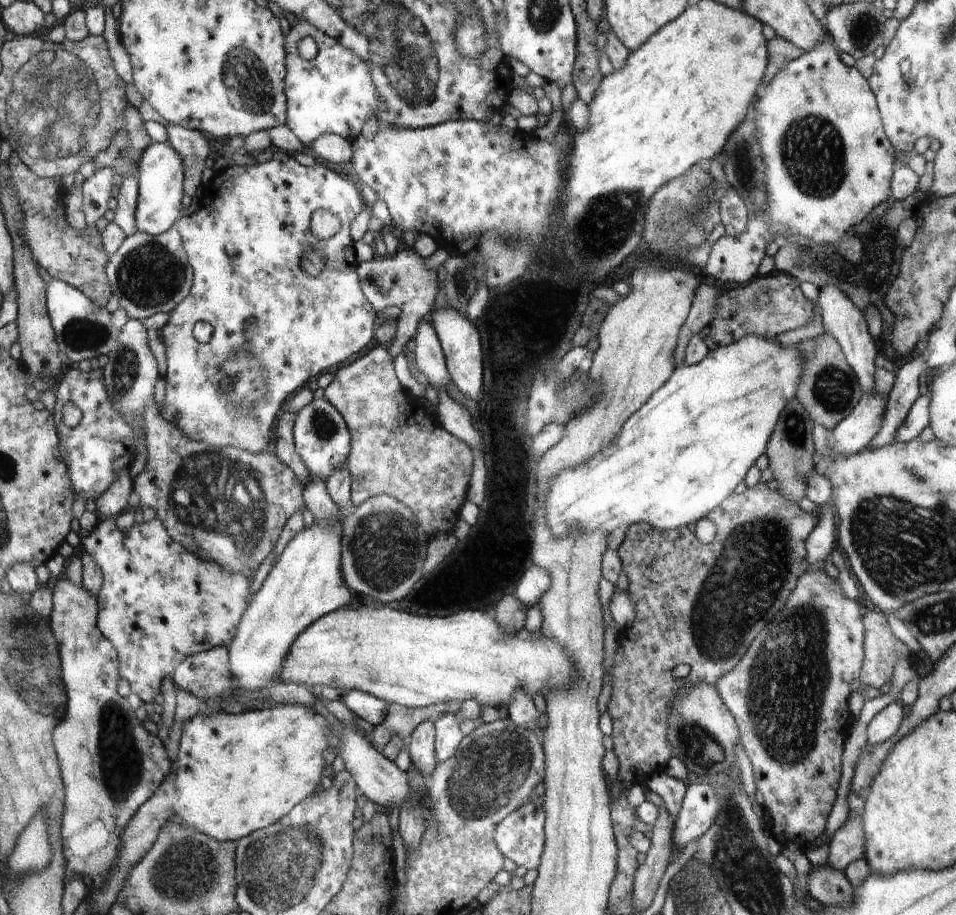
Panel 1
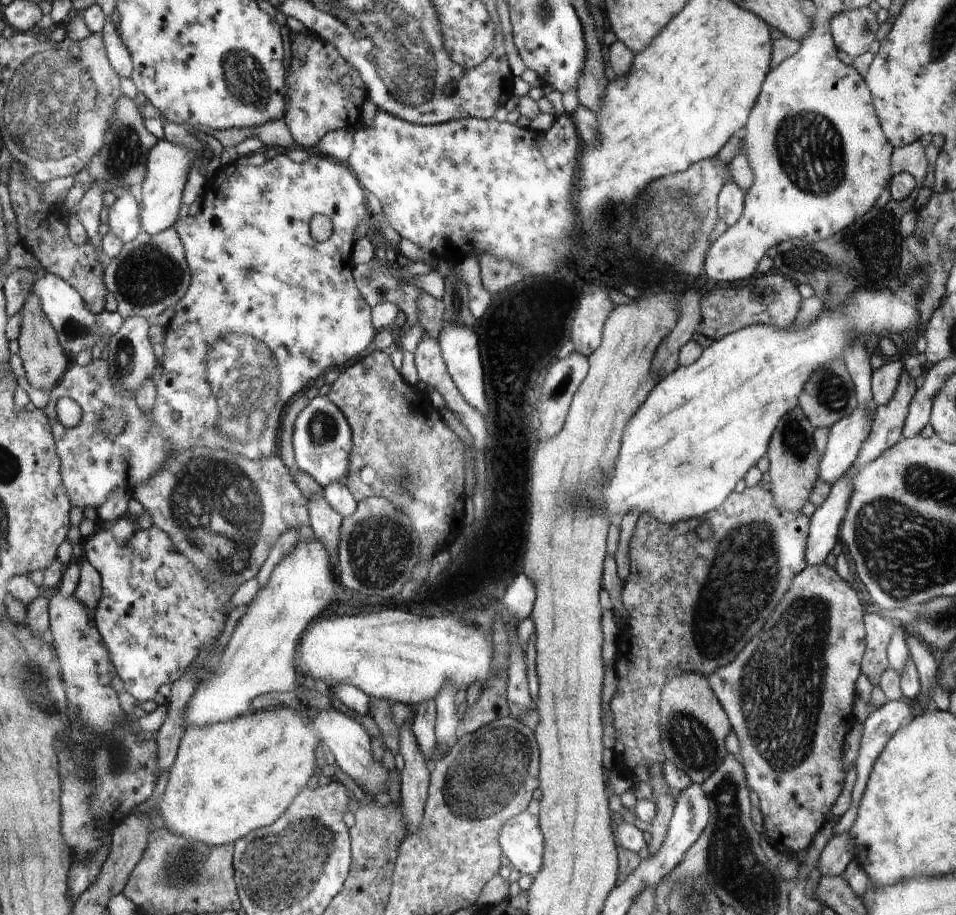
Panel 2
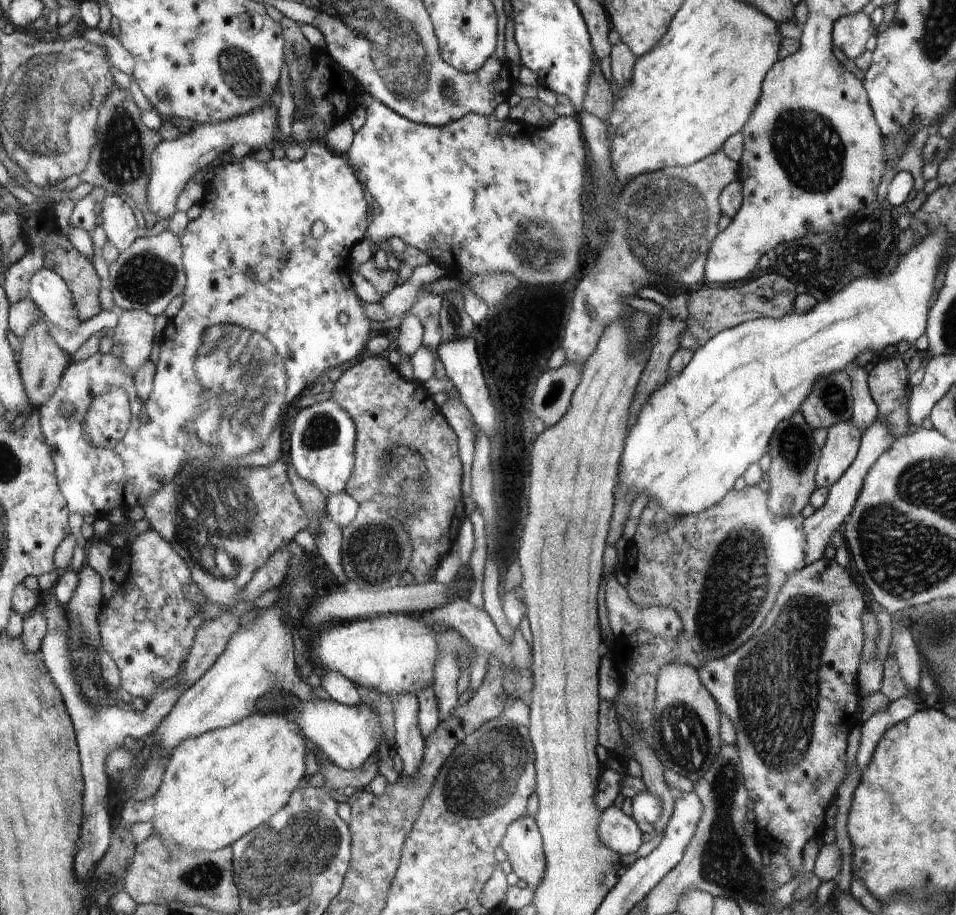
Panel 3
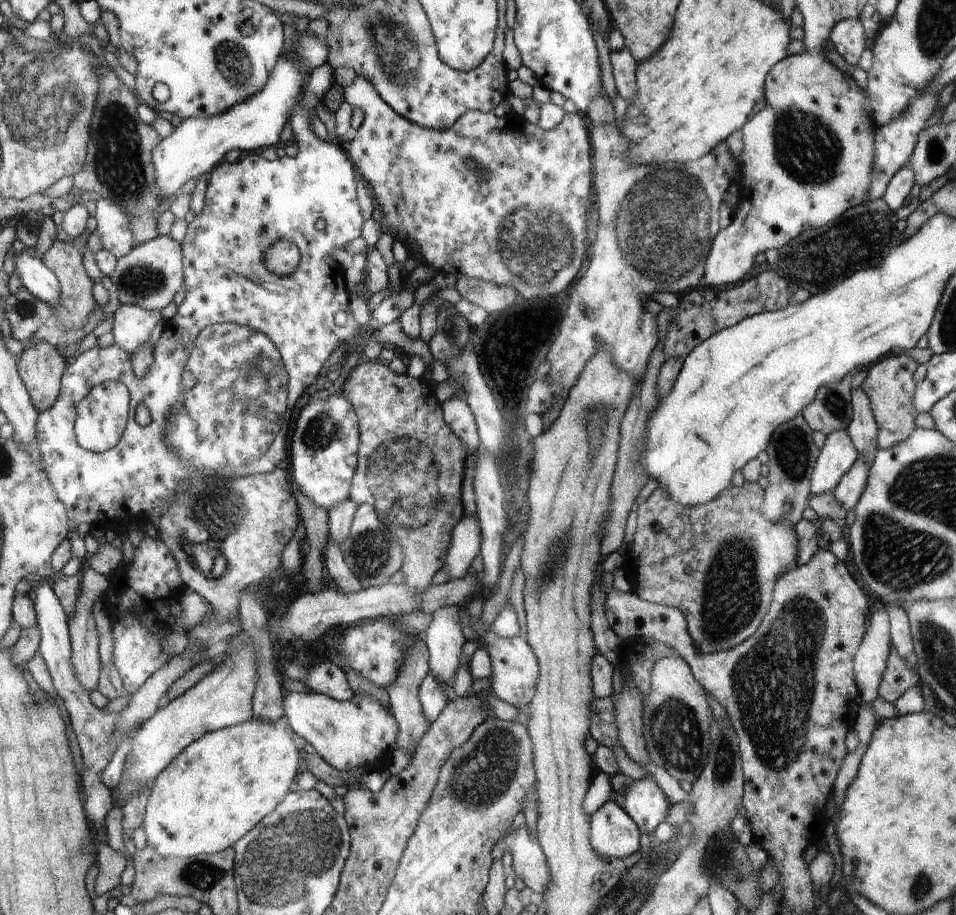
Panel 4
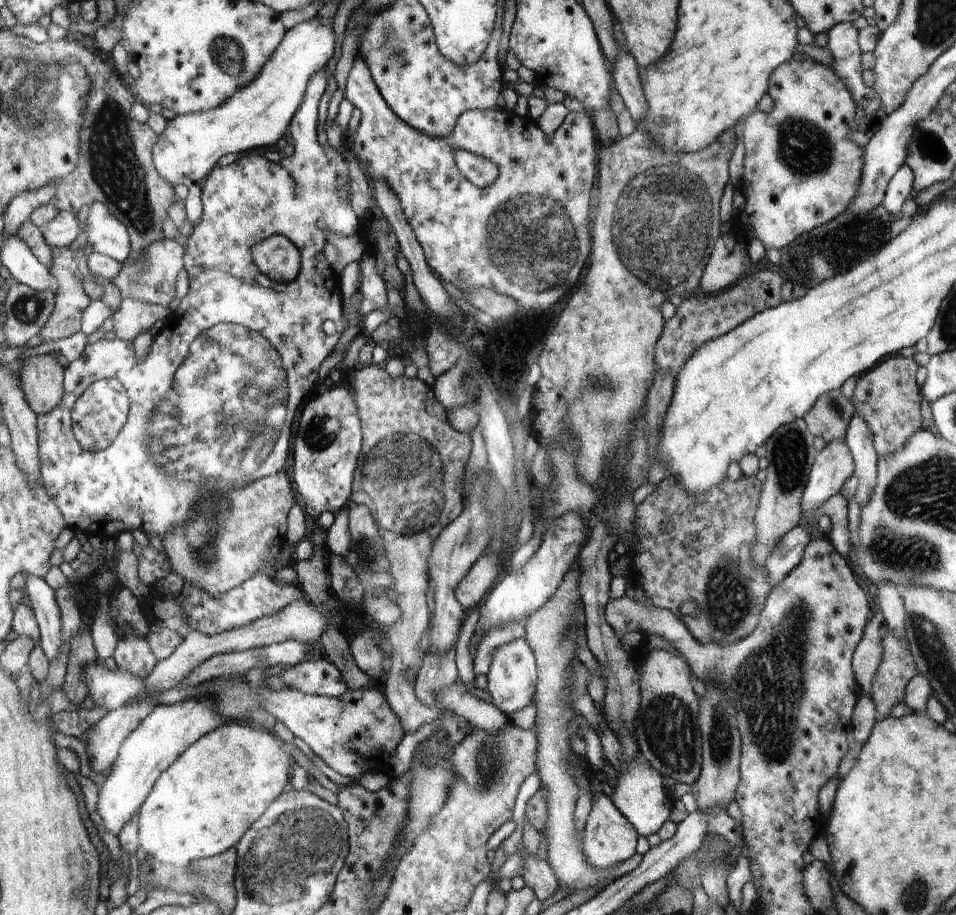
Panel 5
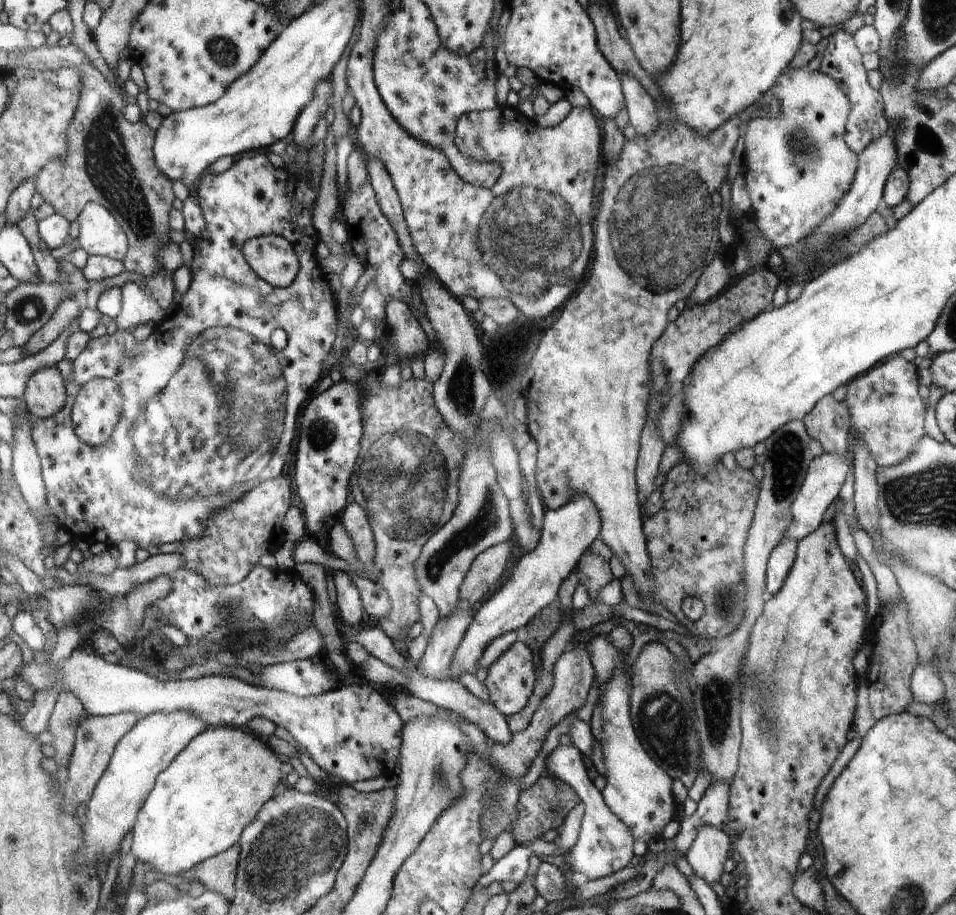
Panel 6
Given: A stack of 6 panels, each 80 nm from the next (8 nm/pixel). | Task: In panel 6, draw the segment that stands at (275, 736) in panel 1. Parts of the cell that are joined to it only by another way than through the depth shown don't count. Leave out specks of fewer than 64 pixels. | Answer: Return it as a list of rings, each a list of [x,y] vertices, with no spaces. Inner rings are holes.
[[[210,726],[208,730],[192,739],[188,747],[173,761],[170,767],[162,772],[155,780],[154,790],[151,791],[149,798],[143,804],[142,810],[138,814],[138,818],[134,824],[133,841],[131,842],[131,851],[135,854],[137,860],[146,864],[146,869],[152,868],[152,874],[155,877],[176,876],[176,874],[184,874],[198,863],[202,863],[208,857],[219,855],[221,852],[227,851],[232,844],[238,842],[238,838],[242,838],[240,834],[246,829],[248,824],[252,824],[252,820],[256,818],[256,814],[260,812],[260,808],[264,806],[264,802],[268,802],[274,794],[276,784],[282,780],[282,762],[280,758],[266,746],[266,742],[260,744],[260,740],[256,738],[250,731],[240,727]]]

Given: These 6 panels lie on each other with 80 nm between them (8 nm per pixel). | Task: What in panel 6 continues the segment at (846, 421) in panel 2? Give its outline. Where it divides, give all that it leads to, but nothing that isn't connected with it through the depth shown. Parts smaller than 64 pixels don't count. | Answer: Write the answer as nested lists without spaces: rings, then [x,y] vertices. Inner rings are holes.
[[[826,452],[814,457],[814,462],[810,464],[799,496],[793,501],[793,524],[789,527],[784,538],[792,537],[799,541],[810,535],[822,524],[822,515],[826,512],[826,508],[839,498],[838,494],[840,494],[842,484],[846,480],[846,474],[848,474],[848,469],[850,468],[847,458],[847,454],[841,455],[840,453]]]

